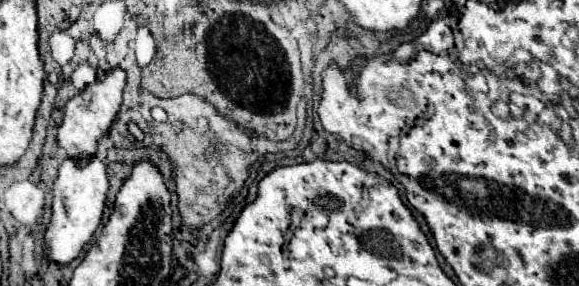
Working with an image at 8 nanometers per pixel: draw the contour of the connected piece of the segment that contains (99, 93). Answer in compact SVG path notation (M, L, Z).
M112 68L68 100L64 122L58 128L58 144L66 150L68 156L90 156L96 152L100 136L104 136L110 130L120 110L124 84L126 84L126 72L122 68Z

